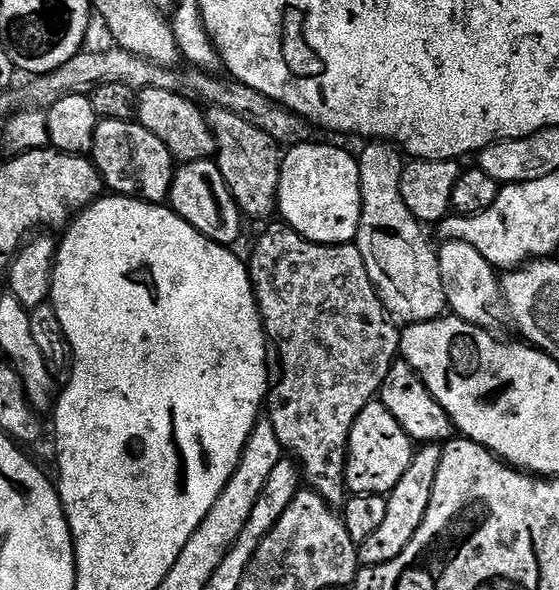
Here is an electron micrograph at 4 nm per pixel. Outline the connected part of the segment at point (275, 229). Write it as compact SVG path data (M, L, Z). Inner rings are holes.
M277 221L254 243L254 252L248 258L250 283L254 286L254 299L258 303L258 312L262 315L262 325L266 329L269 346L278 354L276 363L276 378L271 382L268 392L268 414L272 421L272 429L276 429L276 437L280 437L283 452L289 453L296 460L301 478L305 486L317 493L324 502L338 509L348 498L346 490L346 447L350 444L350 430L360 417L364 405L375 402L376 396L384 385L384 377L388 377L388 369L400 355L400 327L395 316L380 301L372 281L368 277L368 265L364 265L364 257L360 257L357 242L353 243L314 243L305 239L296 229L292 229L284 221Z

